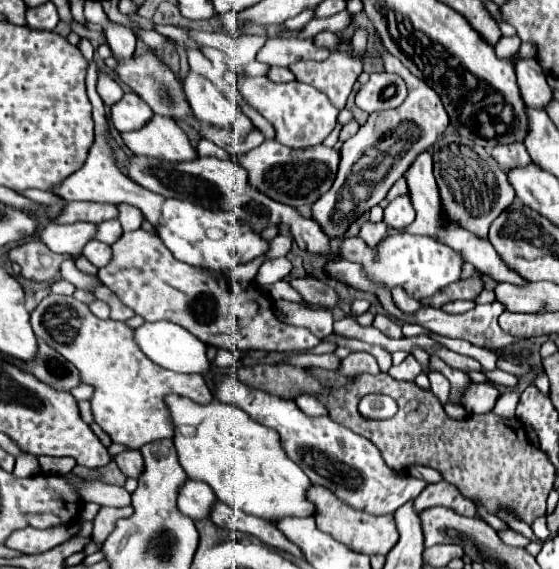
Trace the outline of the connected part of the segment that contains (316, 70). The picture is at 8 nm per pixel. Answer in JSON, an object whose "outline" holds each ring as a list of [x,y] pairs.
{"outline":[[[321,31],[321,33],[317,33],[317,35],[315,35],[315,43],[325,45],[325,47],[331,49],[329,59],[327,59],[327,61],[321,61],[321,63],[317,63],[317,61],[297,61],[297,63],[293,63],[289,69],[291,69],[291,73],[295,75],[297,81],[307,83],[307,85],[313,85],[317,91],[325,93],[325,95],[329,97],[329,101],[331,101],[337,109],[345,109],[347,97],[349,97],[349,93],[351,93],[351,89],[353,89],[353,83],[357,81],[359,73],[363,71],[363,65],[361,65],[361,59],[359,59],[359,57],[351,57],[349,53],[335,51],[335,45],[337,45],[339,41],[341,41],[341,37],[335,35],[335,33],[331,33],[331,31]]]}

